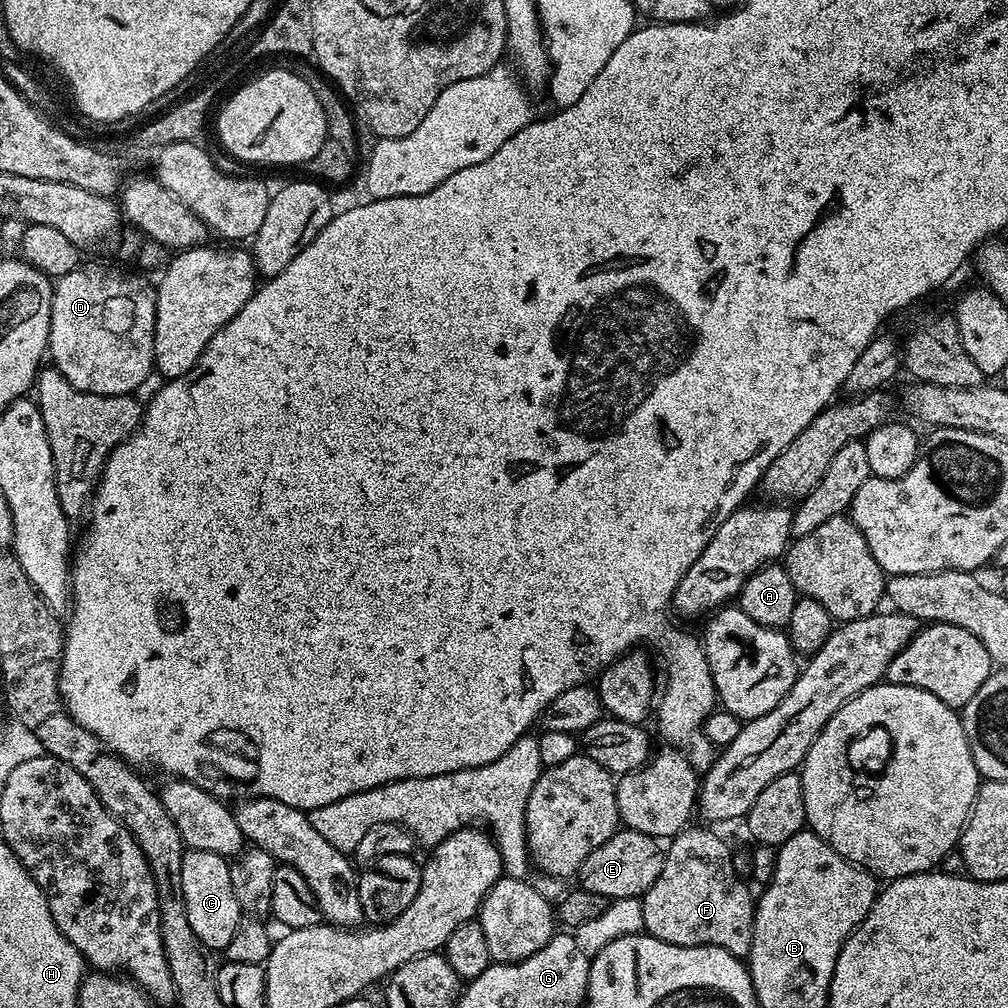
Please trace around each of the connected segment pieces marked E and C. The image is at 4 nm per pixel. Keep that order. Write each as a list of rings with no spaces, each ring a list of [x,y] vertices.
[[[617,830],[609,840],[602,842],[602,846],[598,846],[598,850],[591,852],[582,862],[578,873],[579,887],[594,894],[607,896],[609,901],[643,897],[662,874],[665,849],[662,844],[660,848],[660,844],[661,841],[654,836]]]
[[[187,849],[182,858],[182,894],[186,902],[186,918],[190,918],[190,926],[194,934],[209,950],[222,950],[230,946],[230,938],[234,938],[234,930],[238,930],[241,910],[238,898],[234,898],[234,886],[230,886],[229,861],[218,854],[210,854],[210,850]]]

